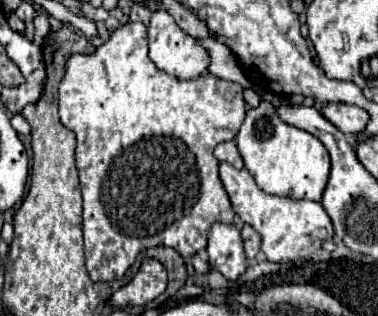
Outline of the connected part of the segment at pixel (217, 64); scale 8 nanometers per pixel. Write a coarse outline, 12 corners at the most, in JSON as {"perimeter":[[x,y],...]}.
{"perimeter":[[213,37],[201,43],[215,77],[251,87],[231,49]]}

